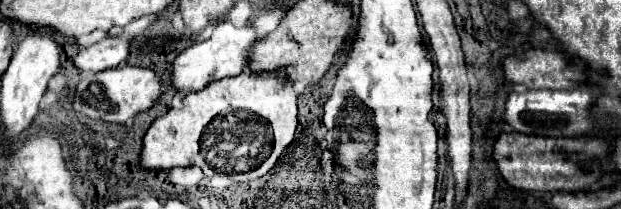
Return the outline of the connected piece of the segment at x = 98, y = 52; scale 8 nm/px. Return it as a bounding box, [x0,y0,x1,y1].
[71,38,131,72]

